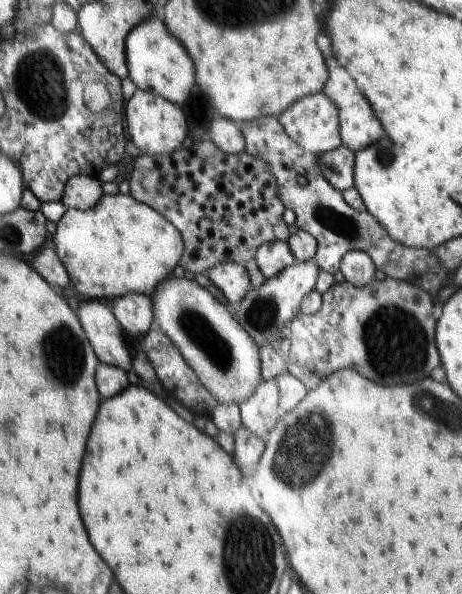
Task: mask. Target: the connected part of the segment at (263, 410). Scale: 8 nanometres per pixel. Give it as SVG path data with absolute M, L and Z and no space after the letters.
M262 380L256 387L254 395L239 405L243 426L256 435L258 439L267 441L268 434L281 416L279 409L279 391L275 380Z

